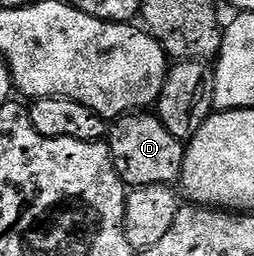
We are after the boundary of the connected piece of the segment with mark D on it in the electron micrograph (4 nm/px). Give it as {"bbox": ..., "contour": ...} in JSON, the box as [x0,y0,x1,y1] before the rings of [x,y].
{"bbox":[106,111,185,189],"contour":[[[151,111],[134,112],[131,116],[121,116],[120,119],[111,121],[106,143],[116,173],[129,189],[159,184],[172,186],[183,177],[185,141],[174,138],[174,134],[166,130],[159,115]]]}

